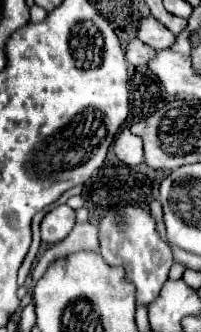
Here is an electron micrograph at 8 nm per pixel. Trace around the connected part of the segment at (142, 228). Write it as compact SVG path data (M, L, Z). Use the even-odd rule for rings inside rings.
M124 207L120 215L122 221L116 221L118 215L110 211L100 221L100 255L108 265L124 265L126 281L130 281L136 287L136 305L146 307L158 297L162 285L168 279L168 271L174 263L172 251L158 237L154 229L154 219L148 211L138 207Z

